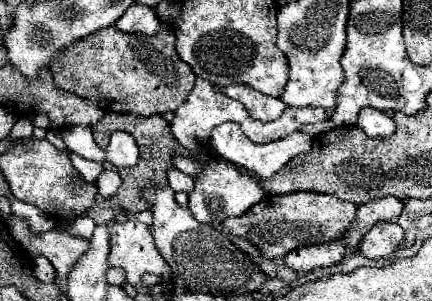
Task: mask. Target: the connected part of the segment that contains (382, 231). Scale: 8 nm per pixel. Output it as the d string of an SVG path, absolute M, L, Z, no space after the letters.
M397 222L375 224L359 244L359 252L367 258L387 258L403 242L403 228Z

